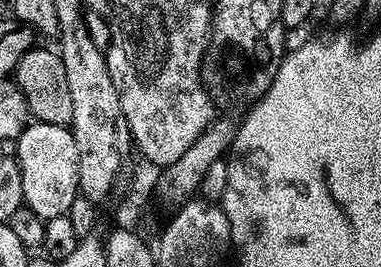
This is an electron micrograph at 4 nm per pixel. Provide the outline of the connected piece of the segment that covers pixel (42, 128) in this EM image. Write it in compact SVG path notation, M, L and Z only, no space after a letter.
M37 121L23 126L18 134L18 175L23 191L25 206L31 207L42 221L67 214L74 203L74 198L79 198L78 185L78 154L74 132L70 127L61 127L51 123Z

